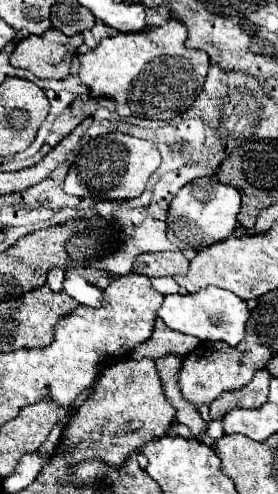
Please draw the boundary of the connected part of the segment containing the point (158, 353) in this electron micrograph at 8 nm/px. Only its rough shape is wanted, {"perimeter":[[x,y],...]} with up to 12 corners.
{"perimeter":[[160,318],[154,334],[130,358],[186,356],[202,340],[170,330]]}

